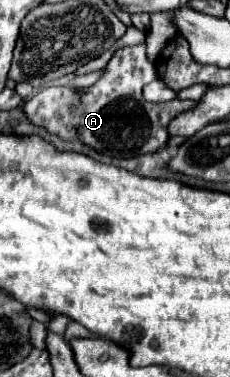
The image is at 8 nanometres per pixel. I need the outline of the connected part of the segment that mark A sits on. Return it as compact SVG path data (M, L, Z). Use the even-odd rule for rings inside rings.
M127 46L115 52L107 64L107 72L87 88L85 94L63 94L63 88L45 88L37 96L23 102L23 114L35 126L43 126L47 132L57 134L61 140L79 140L93 150L113 158L133 158L157 152L169 140L167 126L179 114L195 106L193 100L169 100L161 104L147 104L141 90L145 84L157 78L155 66L147 60L147 46Z

